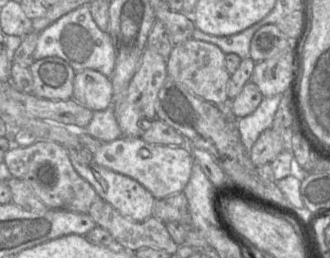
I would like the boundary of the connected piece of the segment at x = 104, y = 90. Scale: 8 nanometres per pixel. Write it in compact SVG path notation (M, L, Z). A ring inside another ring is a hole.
M93 69L76 72L73 98L92 111L105 110L114 103L111 79Z

